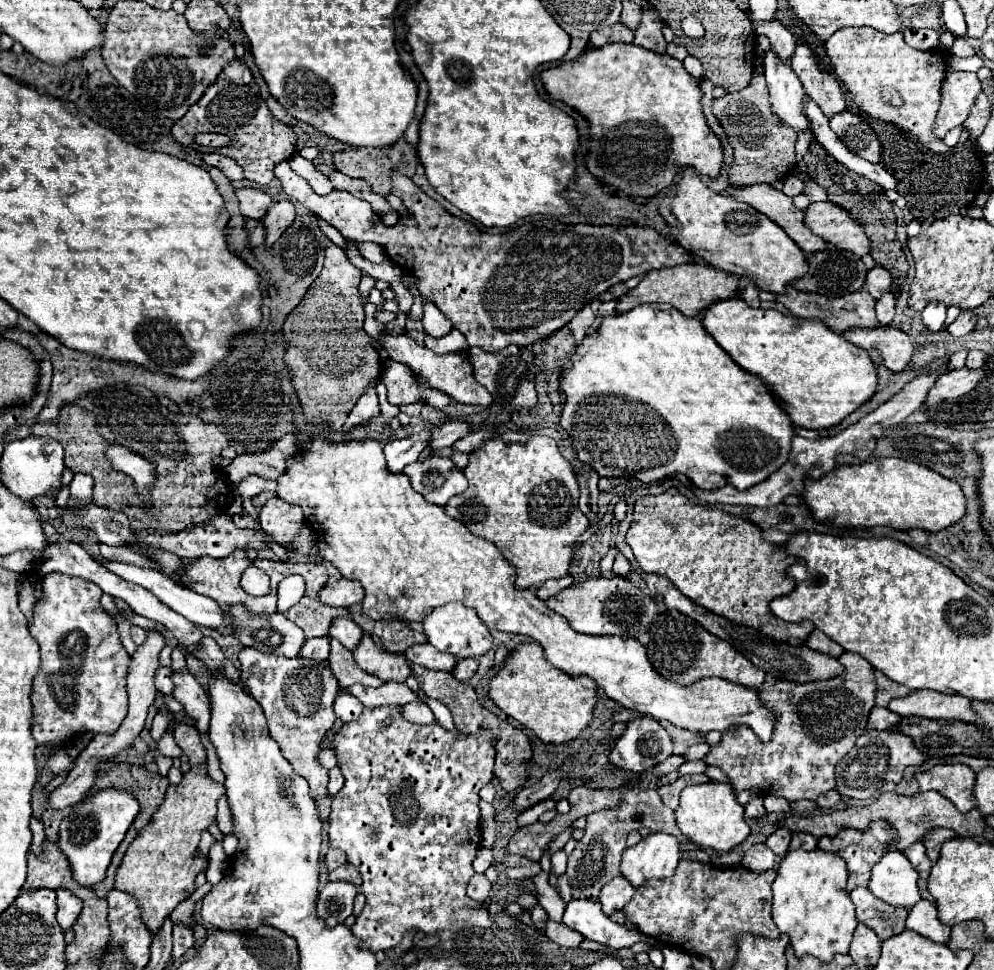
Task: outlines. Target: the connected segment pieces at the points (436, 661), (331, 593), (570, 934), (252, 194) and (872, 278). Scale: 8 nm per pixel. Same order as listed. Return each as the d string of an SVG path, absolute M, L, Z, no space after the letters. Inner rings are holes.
M429 642L427 644L415 644L405 652L405 658L413 664L419 664L423 668L429 670L443 670L443 672L453 672L457 658L447 654L447 652L439 652L435 650Z
M341 578L339 582L335 582L331 586L325 586L319 592L319 600L333 608L339 608L339 606L349 608L349 606L361 602L363 596L365 596L363 586L357 580L345 580L345 578Z
M553 920L547 922L545 934L549 936L549 940L553 940L555 944L559 944L563 948L579 948L579 944L585 940L579 932L569 930L567 926L563 926L559 922L553 922Z
M239 188L237 198L239 198L239 208L243 216L255 218L255 220L261 220L273 202L273 198L267 192L257 188Z
M881 266L869 270L865 280L865 290L873 298L881 298L885 292L889 292L889 286L891 286L891 274L887 270L883 270Z

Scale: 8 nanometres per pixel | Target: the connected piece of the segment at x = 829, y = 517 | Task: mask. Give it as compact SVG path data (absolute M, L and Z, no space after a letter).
M873 458L861 464L845 464L821 480L805 480L805 502L815 520L833 526L891 526L895 530L919 528L939 532L963 518L967 500L959 484L915 462L899 458Z

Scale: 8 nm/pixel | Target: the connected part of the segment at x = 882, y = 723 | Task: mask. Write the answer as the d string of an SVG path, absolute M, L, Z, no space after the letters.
M875 706L869 714L869 728L875 728L875 730L891 730L897 726L897 722L899 722L899 716L887 708Z

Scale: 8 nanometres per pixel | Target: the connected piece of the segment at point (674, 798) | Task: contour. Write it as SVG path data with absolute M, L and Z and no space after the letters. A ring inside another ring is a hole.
M695 774L695 776L683 776L683 778L677 778L673 784L667 784L667 786L661 786L657 788L661 800L665 806L669 806L671 810L677 810L679 808L679 794L683 788L691 786L691 784L705 784L709 782L709 776L707 774Z

